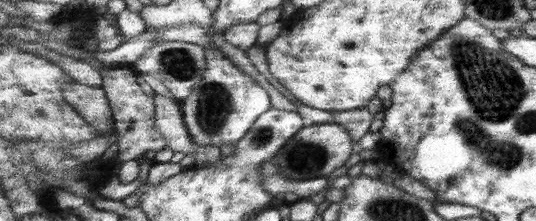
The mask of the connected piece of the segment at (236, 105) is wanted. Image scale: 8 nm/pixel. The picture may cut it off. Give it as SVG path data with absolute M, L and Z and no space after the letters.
M207 32L208 44L204 45L208 55L208 74L194 88L193 94L182 104L185 120L196 144L200 146L238 146L251 133L255 123L272 109L270 93L246 74L234 61L226 57L217 47L212 32Z

